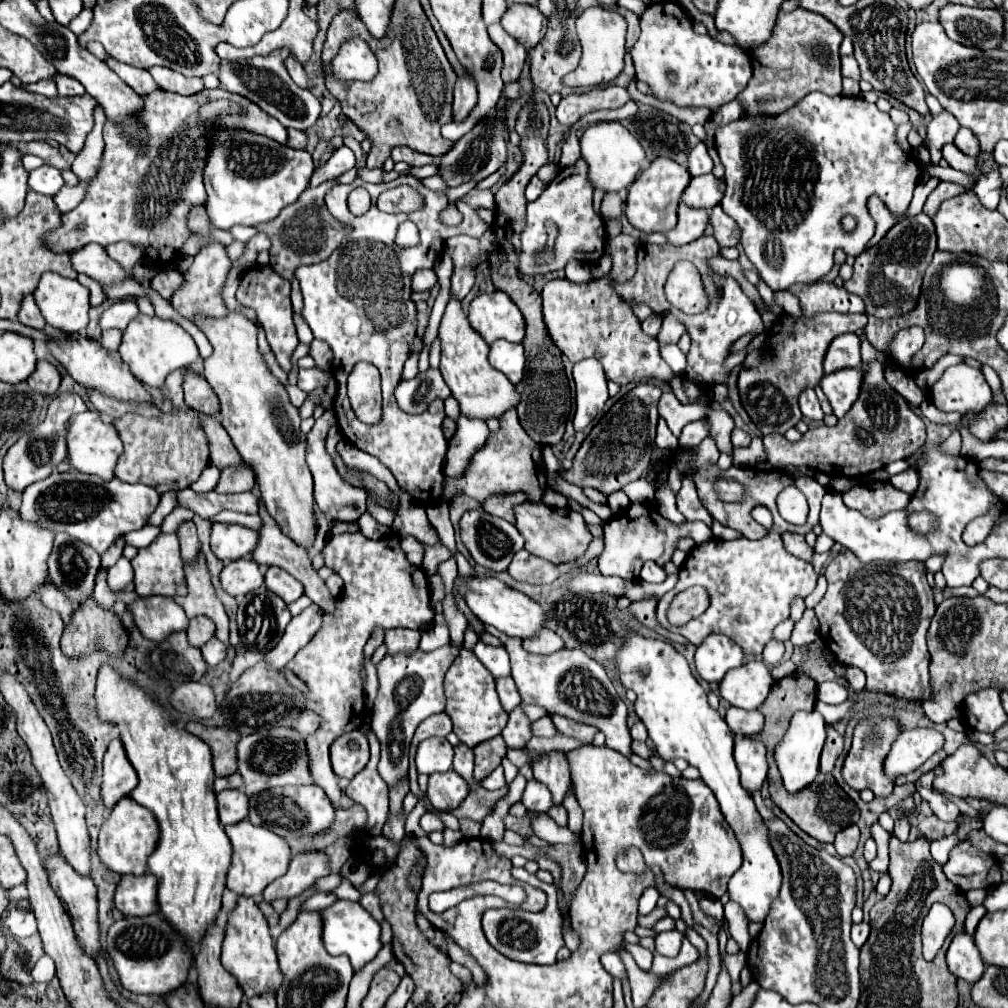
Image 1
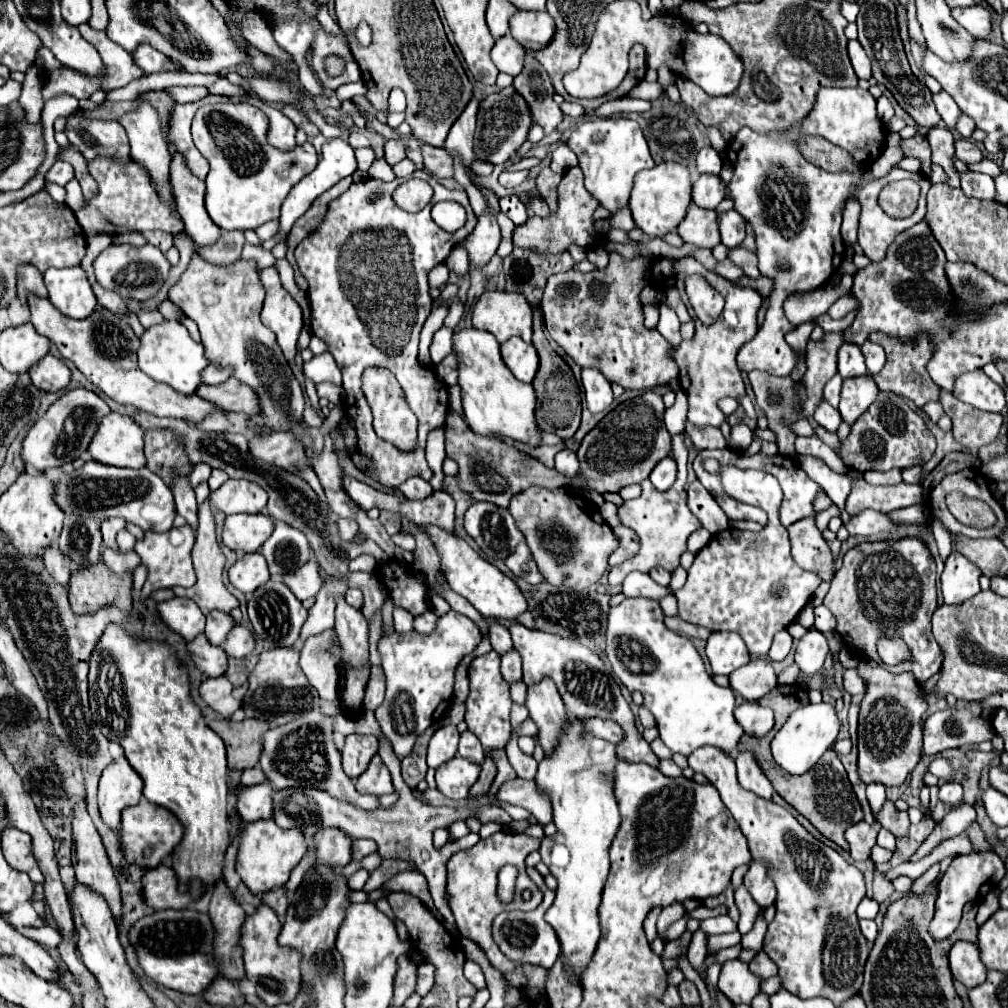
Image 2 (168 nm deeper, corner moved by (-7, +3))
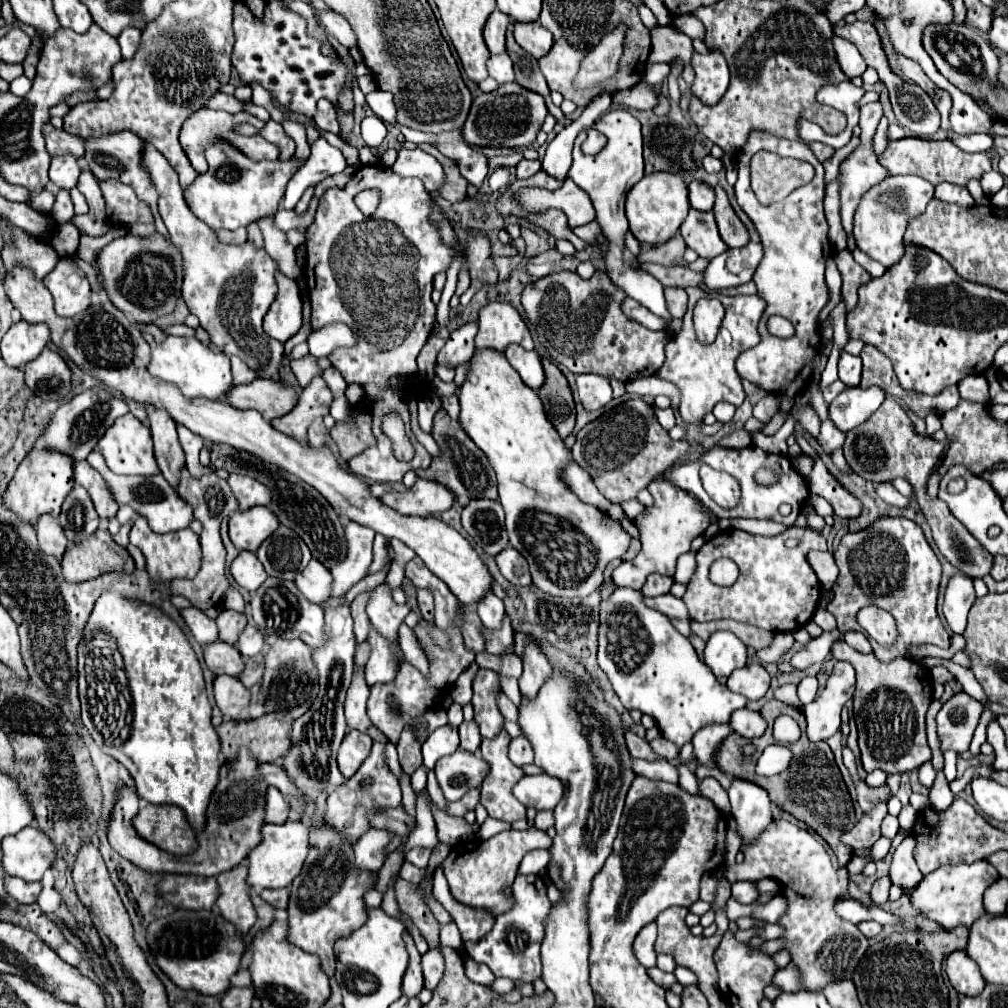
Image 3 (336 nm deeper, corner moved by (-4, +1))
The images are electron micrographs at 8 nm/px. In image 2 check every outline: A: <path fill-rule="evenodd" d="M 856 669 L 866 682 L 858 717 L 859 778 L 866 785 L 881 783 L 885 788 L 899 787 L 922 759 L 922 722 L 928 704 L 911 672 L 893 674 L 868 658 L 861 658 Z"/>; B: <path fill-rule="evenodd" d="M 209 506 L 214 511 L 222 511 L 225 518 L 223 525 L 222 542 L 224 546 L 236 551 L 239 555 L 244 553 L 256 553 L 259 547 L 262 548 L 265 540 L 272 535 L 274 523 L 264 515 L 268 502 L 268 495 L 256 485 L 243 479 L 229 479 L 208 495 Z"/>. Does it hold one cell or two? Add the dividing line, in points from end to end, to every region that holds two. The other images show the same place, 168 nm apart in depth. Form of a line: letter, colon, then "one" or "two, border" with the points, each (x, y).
A: one
B: two, border (263, 511), (255, 513), (236, 512), (227, 516)

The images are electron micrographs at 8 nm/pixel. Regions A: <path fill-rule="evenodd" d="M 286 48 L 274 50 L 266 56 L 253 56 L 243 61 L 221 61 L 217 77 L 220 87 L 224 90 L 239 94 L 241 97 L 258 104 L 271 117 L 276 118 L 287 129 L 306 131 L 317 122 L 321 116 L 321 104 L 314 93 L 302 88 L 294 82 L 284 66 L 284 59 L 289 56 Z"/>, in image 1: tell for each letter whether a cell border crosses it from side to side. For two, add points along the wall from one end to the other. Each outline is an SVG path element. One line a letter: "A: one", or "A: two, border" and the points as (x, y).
A: one

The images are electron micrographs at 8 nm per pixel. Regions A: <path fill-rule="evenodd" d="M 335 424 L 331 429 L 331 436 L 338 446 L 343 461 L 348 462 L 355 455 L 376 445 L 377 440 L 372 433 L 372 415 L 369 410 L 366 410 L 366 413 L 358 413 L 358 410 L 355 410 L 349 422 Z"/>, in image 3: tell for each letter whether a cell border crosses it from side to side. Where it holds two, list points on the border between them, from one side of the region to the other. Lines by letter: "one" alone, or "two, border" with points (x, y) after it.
A: one

